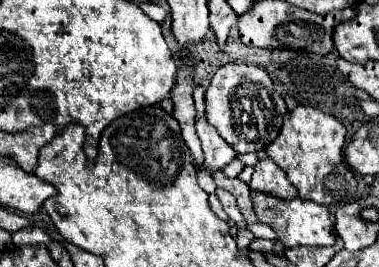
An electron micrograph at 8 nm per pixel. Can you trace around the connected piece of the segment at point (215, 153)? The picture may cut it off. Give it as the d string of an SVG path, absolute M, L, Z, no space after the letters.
M206 115L196 119L196 131L202 141L204 155L206 155L204 169L218 171L236 157L236 151L232 151L232 147L228 147L228 143L224 143L224 139L220 139L218 131L212 125L208 125Z

